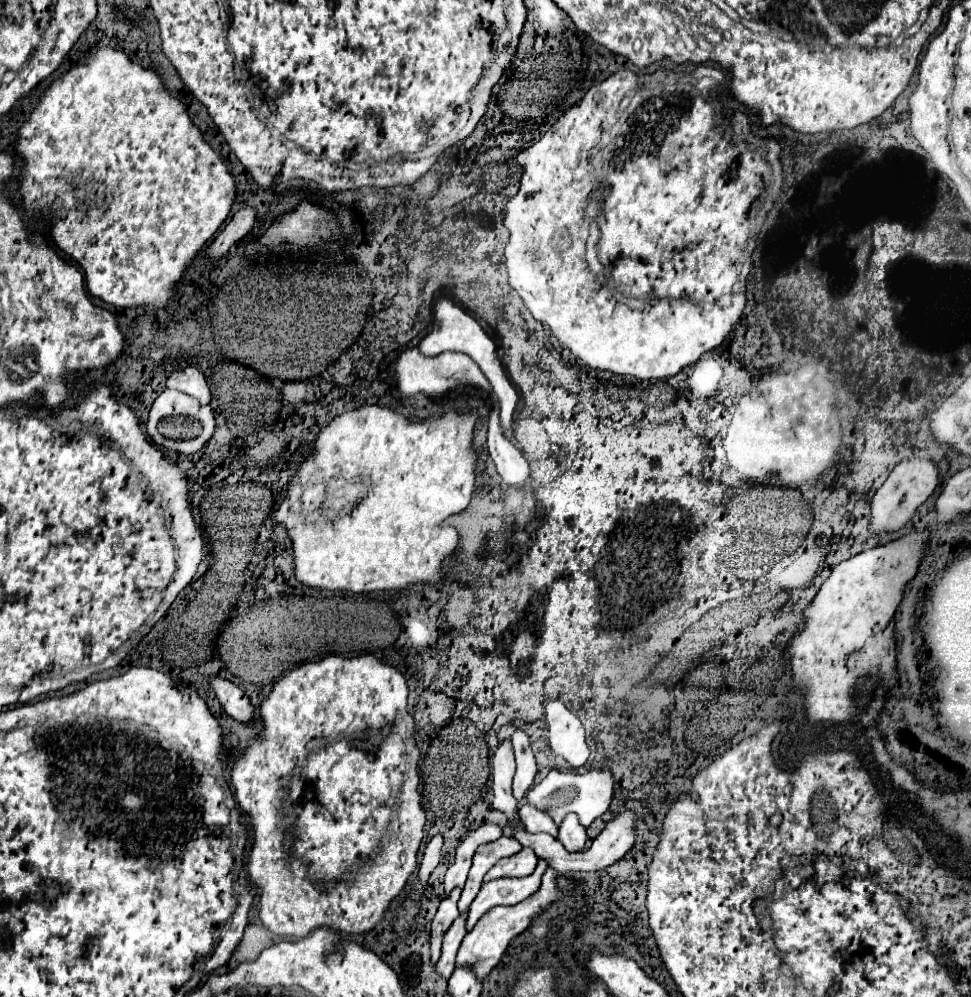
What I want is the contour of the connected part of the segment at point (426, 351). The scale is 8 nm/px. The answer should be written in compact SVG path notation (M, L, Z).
M440 296L434 304L434 314L432 314L432 330L418 342L418 350L424 354L424 356L436 356L440 352L464 352L468 354L476 364L478 368L484 372L484 376L488 378L488 382L492 384L492 390L494 394L498 396L500 400L500 424L502 424L502 430L504 430L504 436L506 438L512 438L514 436L514 428L512 428L512 414L518 406L518 392L514 388L514 384L510 382L498 354L496 354L496 344L492 342L492 338L484 332L484 328L470 316L466 314L460 306L456 306L450 298L446 296Z

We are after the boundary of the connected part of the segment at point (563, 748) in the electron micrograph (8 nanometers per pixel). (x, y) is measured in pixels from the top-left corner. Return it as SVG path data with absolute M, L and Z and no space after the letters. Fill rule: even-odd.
M554 700L546 706L546 722L552 750L574 768L584 766L590 752L584 740L584 726L576 714L572 714L560 700Z

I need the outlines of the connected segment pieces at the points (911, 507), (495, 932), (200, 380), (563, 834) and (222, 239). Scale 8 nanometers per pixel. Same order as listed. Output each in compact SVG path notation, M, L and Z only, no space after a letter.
M906 458L894 466L886 482L876 490L872 498L872 532L894 532L900 530L916 512L916 508L934 492L938 486L938 466L926 458Z
M548 868L544 872L544 876L542 876L542 886L540 886L540 890L536 894L532 894L530 898L526 898L520 904L514 904L514 906L496 906L496 908L488 910L480 918L480 922L474 926L474 930L470 930L466 934L466 938L462 940L458 956L456 956L456 968L468 966L476 974L476 978L482 980L500 962L500 956L508 948L510 938L514 938L516 934L524 932L534 916L538 916L544 908L548 908L552 902L556 902L556 900L562 898L562 892L556 888L556 876L558 876L556 870Z
M188 366L184 370L176 370L168 376L166 380L166 388L172 388L172 390L180 390L192 398L196 398L202 406L206 406L210 402L210 388L206 384L206 378L204 374L194 368L194 366Z
M568 814L558 830L558 840L568 848L568 852L580 852L584 850L586 842L586 828L580 824L576 814Z
M242 208L234 214L234 218L224 226L224 230L214 238L214 242L206 250L206 262L218 260L228 252L228 248L240 240L242 236L248 234L248 230L254 224L254 210L252 208Z

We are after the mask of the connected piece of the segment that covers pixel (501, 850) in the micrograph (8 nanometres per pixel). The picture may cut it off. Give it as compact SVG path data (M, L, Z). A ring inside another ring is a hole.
M498 838L494 842L488 842L488 844L482 844L476 854L474 854L474 862L472 862L472 868L470 868L470 874L468 874L468 880L466 880L466 886L462 890L462 896L458 900L458 910L464 912L470 908L472 900L476 898L480 886L482 886L482 876L500 860L500 858L506 858L506 856L512 856L516 852L520 852L522 846L516 838Z

